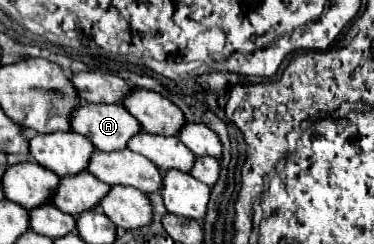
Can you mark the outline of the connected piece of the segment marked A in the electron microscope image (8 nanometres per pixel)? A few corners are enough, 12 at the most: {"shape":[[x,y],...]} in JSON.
{"shape":[[78,104],[74,132],[94,148],[124,150],[138,120],[122,104]]}

